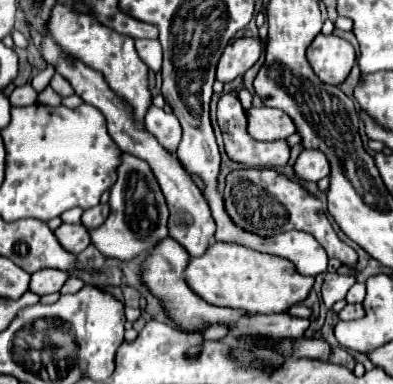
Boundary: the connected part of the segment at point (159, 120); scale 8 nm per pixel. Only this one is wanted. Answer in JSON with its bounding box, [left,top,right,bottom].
[145,105,181,153]

